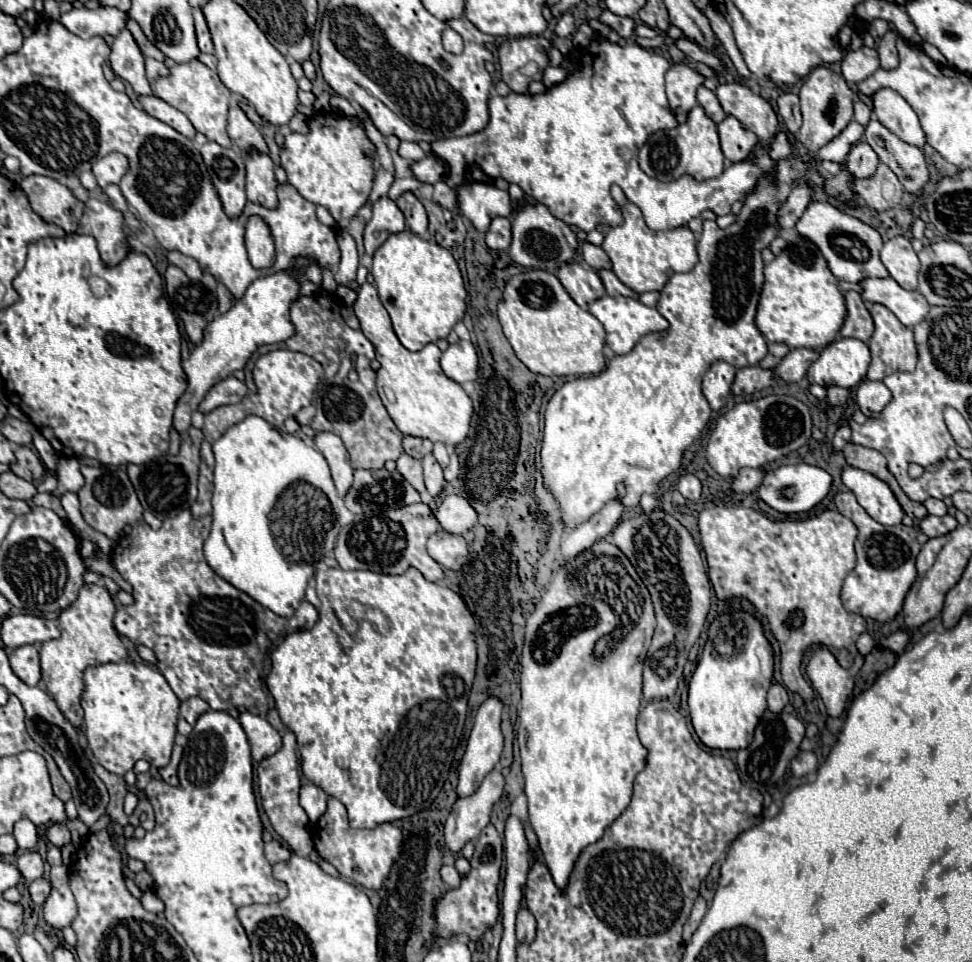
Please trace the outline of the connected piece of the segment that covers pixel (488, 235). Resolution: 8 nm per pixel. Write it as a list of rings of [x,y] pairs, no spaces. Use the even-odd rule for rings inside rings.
[[[493,218],[487,232],[485,232],[485,244],[491,250],[505,250],[511,244],[511,222],[509,218]]]

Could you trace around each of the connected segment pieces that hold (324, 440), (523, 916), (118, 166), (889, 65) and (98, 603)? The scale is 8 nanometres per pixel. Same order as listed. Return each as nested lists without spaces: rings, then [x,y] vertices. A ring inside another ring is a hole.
[[[317,432],[313,442],[315,442],[315,448],[325,456],[331,468],[337,492],[339,496],[343,496],[353,482],[353,468],[351,468],[349,454],[343,440],[333,432]]]
[[[521,908],[517,912],[517,942],[523,942],[523,944],[531,944],[535,940],[535,918],[531,916],[529,910]]]
[[[107,154],[93,164],[93,174],[101,188],[109,184],[119,184],[125,172],[127,172],[127,158],[123,158],[123,154]]]
[[[889,30],[877,44],[877,52],[879,52],[879,60],[881,60],[883,70],[895,70],[899,66],[899,54],[895,48],[897,36],[899,34],[895,30]]]
[[[85,584],[79,590],[77,600],[59,614],[59,630],[61,636],[57,640],[47,640],[41,644],[41,674],[43,680],[55,698],[57,706],[67,714],[69,722],[83,732],[83,708],[81,708],[81,694],[85,692],[83,672],[89,666],[105,664],[105,662],[121,662],[127,658],[127,646],[119,638],[113,628],[113,614],[115,614],[115,600],[111,598],[109,590],[99,584]]]

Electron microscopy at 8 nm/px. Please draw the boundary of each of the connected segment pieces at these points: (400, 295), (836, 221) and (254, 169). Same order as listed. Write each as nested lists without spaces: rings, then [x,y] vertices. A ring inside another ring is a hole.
[[[403,230],[399,234],[391,234],[385,240],[385,244],[375,250],[371,274],[375,276],[375,286],[377,286],[381,304],[385,306],[385,310],[391,316],[393,330],[407,350],[415,352],[415,350],[421,350],[423,346],[427,346],[429,342],[437,342],[441,338],[447,338],[449,332],[453,330],[453,326],[459,320],[463,320],[467,292],[463,286],[461,270],[459,270],[455,258],[451,256],[451,252],[445,250],[443,246],[439,246],[437,242],[423,240],[407,230]]]
[[[811,202],[807,206],[805,214],[797,220],[795,230],[821,250],[823,258],[827,260],[829,270],[841,280],[859,282],[863,278],[889,276],[889,272],[885,270],[885,266],[879,260],[879,250],[883,244],[879,232],[875,228],[871,228],[869,224],[845,214],[843,210],[835,208],[829,202]]]
[[[251,148],[249,154],[245,154],[245,166],[247,166],[247,198],[255,204],[275,208],[277,206],[277,194],[275,194],[275,174],[273,174],[273,160],[267,154],[261,154],[259,150]]]

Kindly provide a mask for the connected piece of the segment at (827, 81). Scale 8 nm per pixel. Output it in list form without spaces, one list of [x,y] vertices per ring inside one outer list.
[[[827,66],[815,68],[803,82],[801,92],[801,114],[803,114],[803,126],[799,130],[799,142],[809,150],[817,152],[821,146],[831,142],[835,136],[841,134],[841,130],[851,122],[853,118],[853,90],[847,86],[845,78]]]

